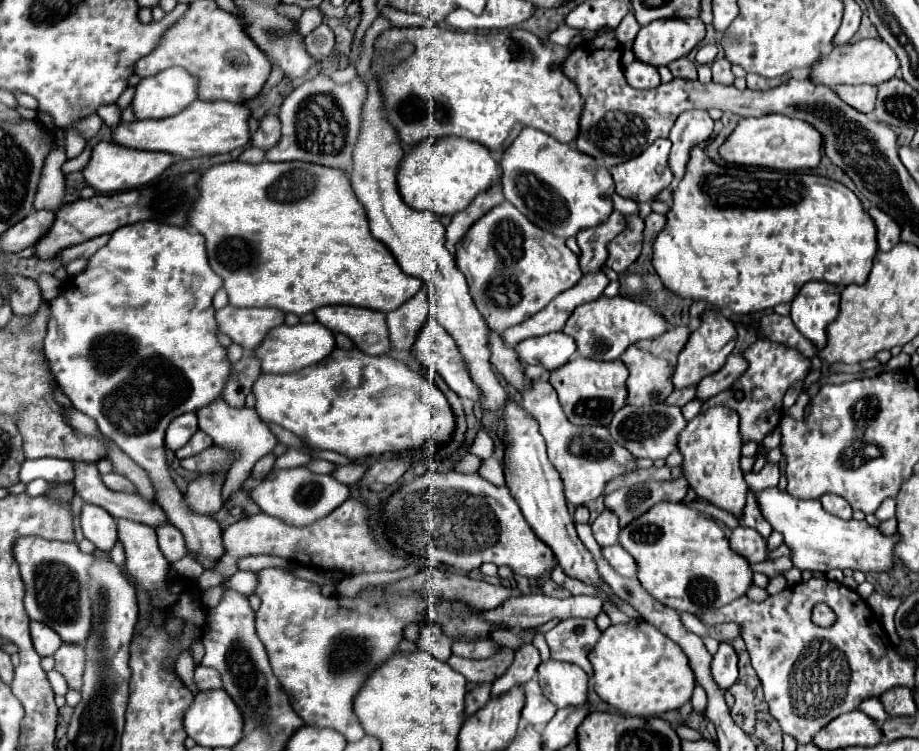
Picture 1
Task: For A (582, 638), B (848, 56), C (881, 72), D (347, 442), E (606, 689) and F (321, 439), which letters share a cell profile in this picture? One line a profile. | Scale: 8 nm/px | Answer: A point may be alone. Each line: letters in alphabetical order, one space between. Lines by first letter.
A
B C
D F
E

